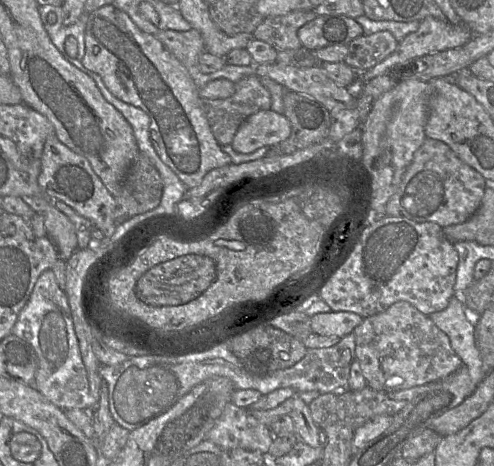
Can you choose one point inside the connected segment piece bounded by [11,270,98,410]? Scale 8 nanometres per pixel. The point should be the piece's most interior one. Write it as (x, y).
(45, 322)

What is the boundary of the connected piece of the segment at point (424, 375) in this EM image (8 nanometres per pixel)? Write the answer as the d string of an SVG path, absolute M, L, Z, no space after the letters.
M398 301L389 306L385 311L378 314L363 318L362 322L356 326L353 330L355 335L355 358L359 361L361 372L366 380L368 387L378 390L378 391L397 391L402 389L411 388L414 386L423 385L432 381L440 380L445 378L455 371L457 371L461 365L462 361L459 356L454 352L450 345L450 340L448 336L441 331L435 324L431 321L429 316L421 313L415 307L413 307L409 302Z

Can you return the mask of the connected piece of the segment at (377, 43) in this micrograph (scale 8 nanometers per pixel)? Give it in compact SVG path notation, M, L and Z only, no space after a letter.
M379 31L353 39L343 62L349 67L368 70L394 52L398 42L389 31Z

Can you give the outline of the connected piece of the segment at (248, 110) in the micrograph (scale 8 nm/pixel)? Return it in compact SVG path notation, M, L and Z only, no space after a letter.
M251 75L235 83L235 93L229 98L200 97L200 107L217 142L231 145L245 119L260 110L271 108L271 95L260 77Z

